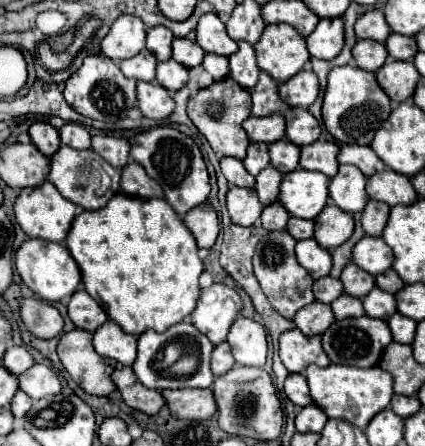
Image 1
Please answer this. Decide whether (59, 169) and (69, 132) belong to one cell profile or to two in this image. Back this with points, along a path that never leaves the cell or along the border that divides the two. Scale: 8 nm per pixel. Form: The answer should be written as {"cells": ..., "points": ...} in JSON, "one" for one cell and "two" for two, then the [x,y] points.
{"cells":"two","points":[[61,144],[67,145],[72,149],[79,150],[86,150],[91,148]]}

